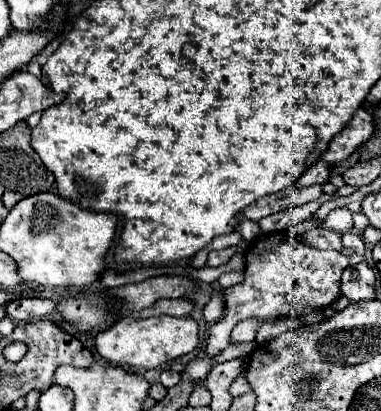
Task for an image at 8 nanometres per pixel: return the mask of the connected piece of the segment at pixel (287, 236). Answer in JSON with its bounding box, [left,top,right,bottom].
[207,230,365,356]

